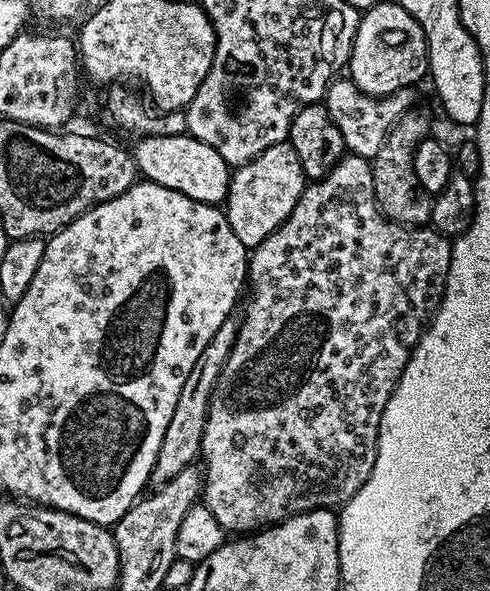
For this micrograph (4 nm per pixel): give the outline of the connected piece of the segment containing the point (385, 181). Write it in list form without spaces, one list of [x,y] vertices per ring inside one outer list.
[[[410,109],[403,117],[399,117],[397,124],[387,133],[383,145],[379,145],[379,153],[371,160],[377,208],[391,221],[406,225],[428,224],[434,198],[423,189],[423,185],[419,185],[419,177],[415,177],[415,149],[419,149],[419,141],[431,135],[428,113],[417,110]]]

